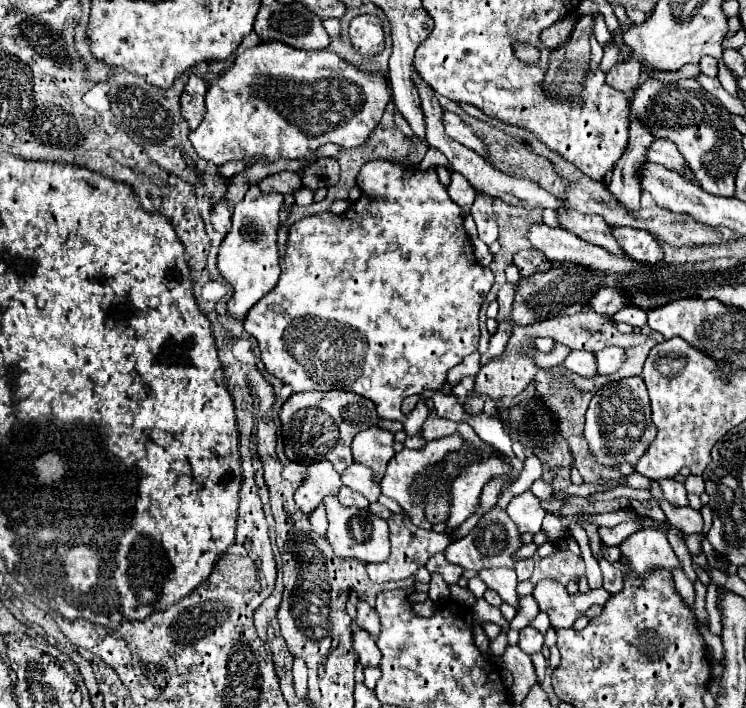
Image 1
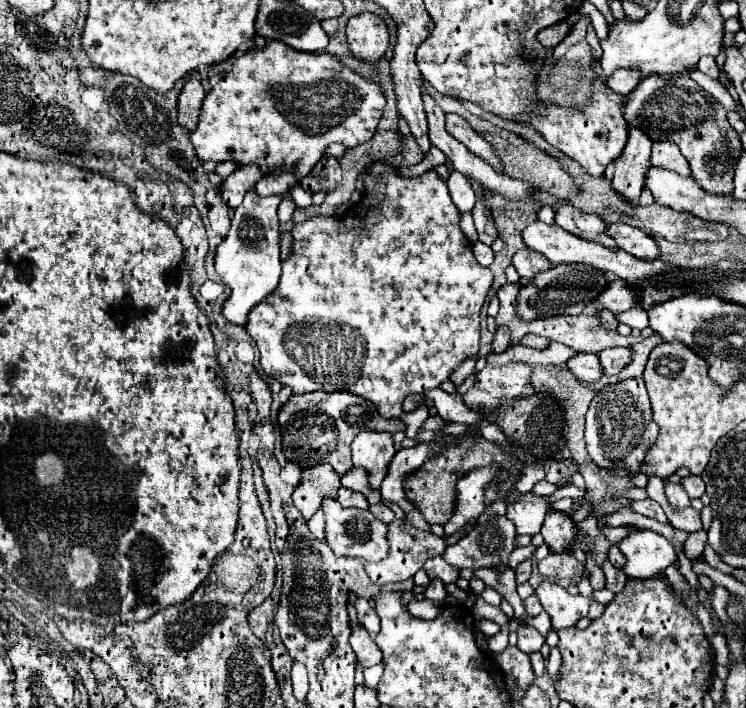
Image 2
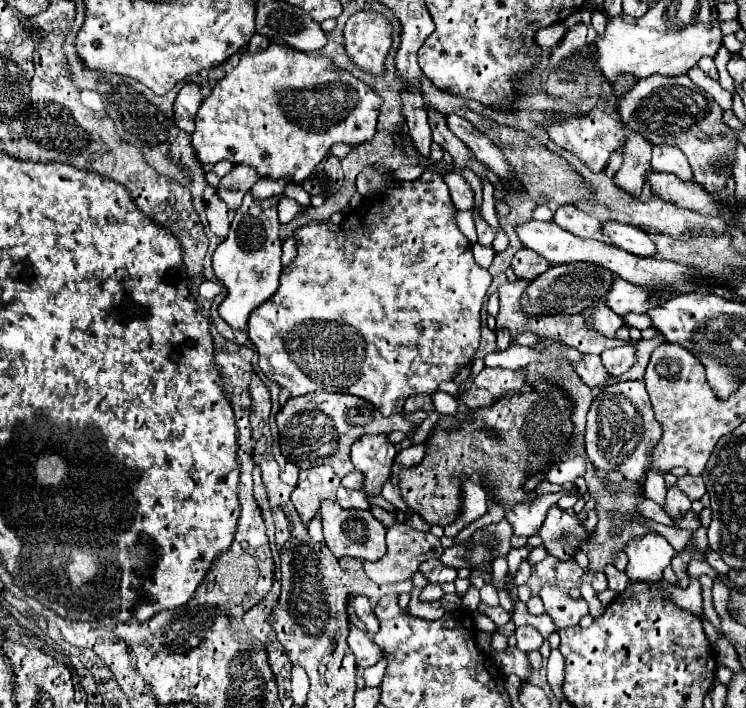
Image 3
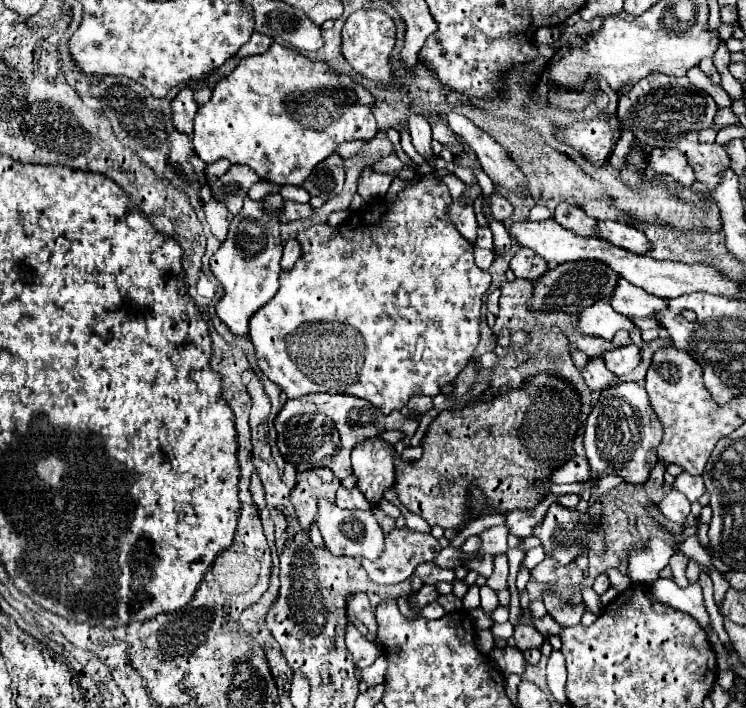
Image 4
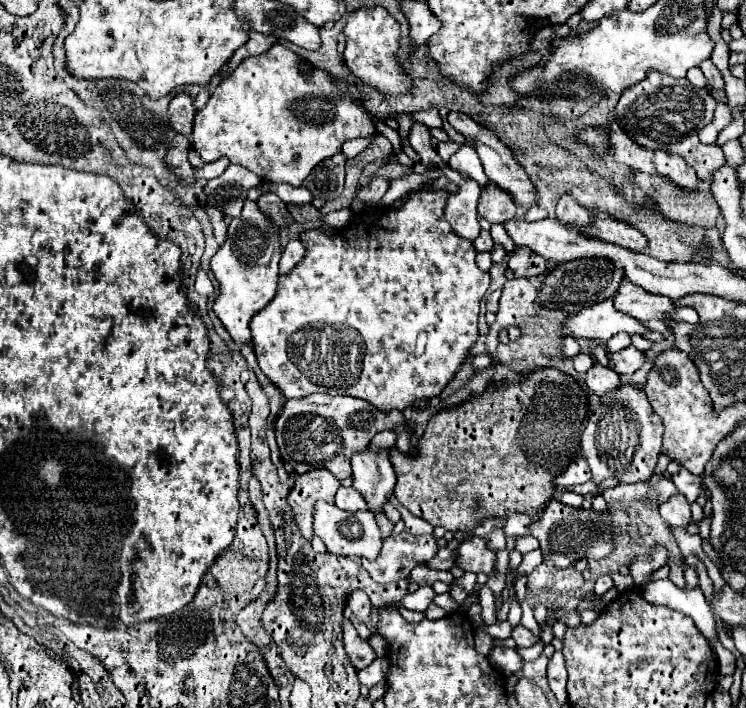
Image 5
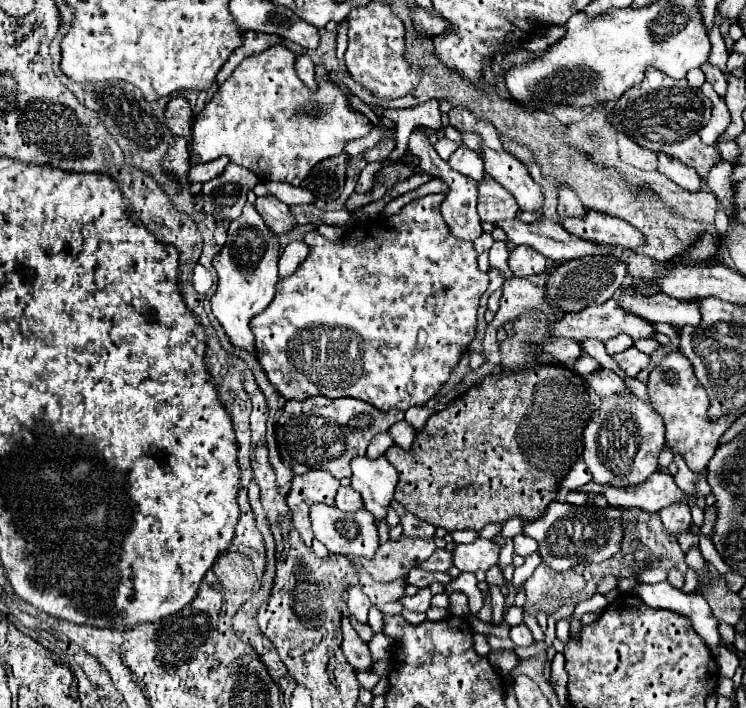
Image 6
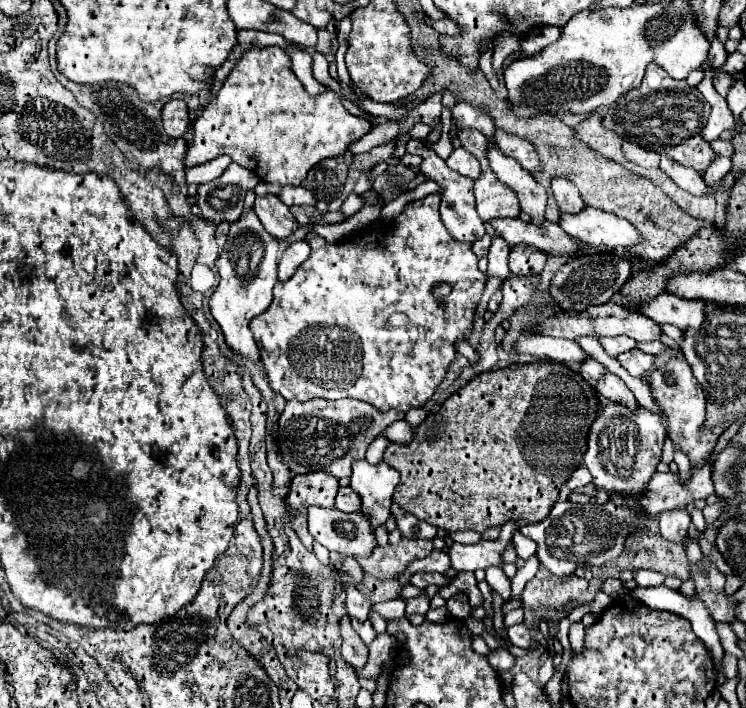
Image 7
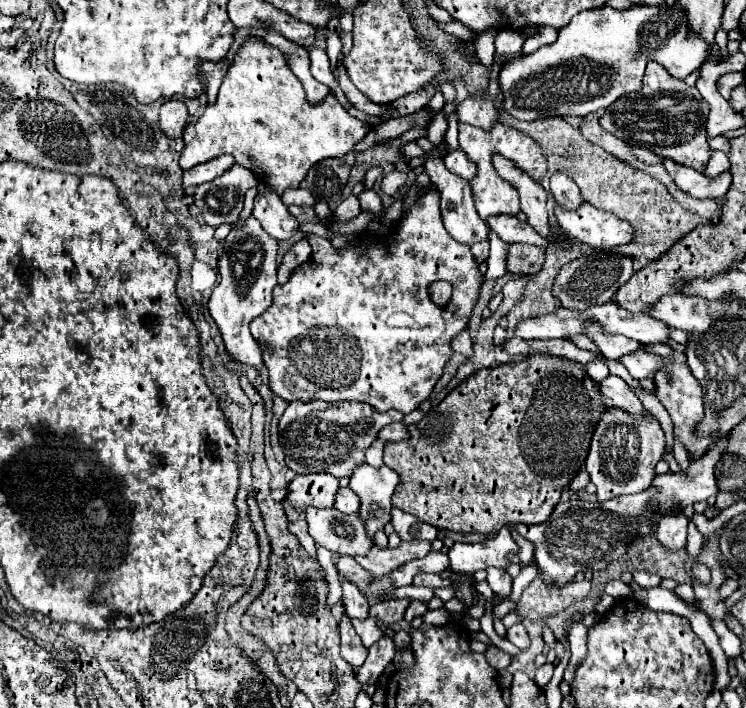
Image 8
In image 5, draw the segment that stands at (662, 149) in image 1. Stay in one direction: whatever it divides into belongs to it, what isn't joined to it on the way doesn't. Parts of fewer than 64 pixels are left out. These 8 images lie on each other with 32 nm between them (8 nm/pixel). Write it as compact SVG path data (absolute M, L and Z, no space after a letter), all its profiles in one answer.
M654 152L654 162L656 162L656 172L670 178L680 188L684 190L698 188L696 170L692 170L680 156L668 154L668 152Z

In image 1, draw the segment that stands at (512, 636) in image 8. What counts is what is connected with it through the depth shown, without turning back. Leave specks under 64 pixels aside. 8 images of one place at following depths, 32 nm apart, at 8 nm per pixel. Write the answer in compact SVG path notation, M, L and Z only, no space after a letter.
M526 626L526 628L522 628L522 630L520 630L520 640L518 640L518 646L520 646L520 650L524 650L526 654L540 652L542 644L544 644L544 636L542 636L536 628Z

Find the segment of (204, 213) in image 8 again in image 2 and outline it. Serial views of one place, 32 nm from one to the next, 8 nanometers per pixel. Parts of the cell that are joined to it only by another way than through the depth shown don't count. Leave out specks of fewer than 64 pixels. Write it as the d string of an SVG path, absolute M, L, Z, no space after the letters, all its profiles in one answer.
M256 164L250 166L238 166L228 178L224 178L220 182L220 194L222 200L230 206L230 208L238 208L238 204L242 202L244 194L262 178L264 174L260 172L260 168Z

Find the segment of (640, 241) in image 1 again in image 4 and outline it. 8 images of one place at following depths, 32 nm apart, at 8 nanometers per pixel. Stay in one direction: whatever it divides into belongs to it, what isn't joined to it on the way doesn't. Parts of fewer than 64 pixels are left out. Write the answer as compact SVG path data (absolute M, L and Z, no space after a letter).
M600 220L596 224L596 234L604 240L608 240L614 246L620 246L624 250L630 250L634 254L646 254L650 250L650 242L632 224L618 222L618 220Z

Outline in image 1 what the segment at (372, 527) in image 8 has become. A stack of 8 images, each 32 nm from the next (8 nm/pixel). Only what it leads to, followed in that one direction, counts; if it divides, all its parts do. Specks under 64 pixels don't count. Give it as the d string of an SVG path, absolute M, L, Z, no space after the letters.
M368 428L360 434L356 434L352 442L352 454L354 462L372 468L374 470L374 482L378 484L384 476L384 468L388 460L394 456L394 434L382 428Z

